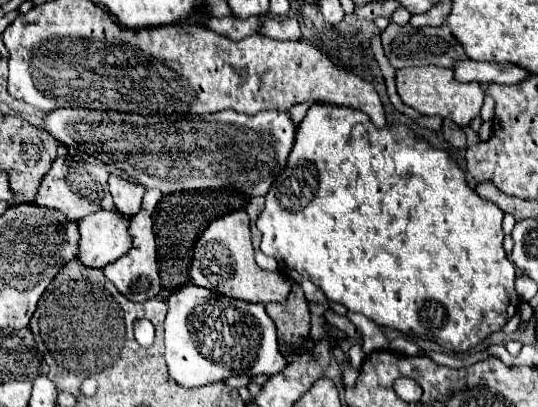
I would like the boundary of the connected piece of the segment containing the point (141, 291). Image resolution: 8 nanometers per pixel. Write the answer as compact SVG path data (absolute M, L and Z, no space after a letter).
M147 189L143 203L141 203L141 211L135 215L133 219L133 249L123 255L121 259L117 259L115 263L109 263L107 267L103 267L105 277L131 301L149 301L155 295L159 295L161 291L161 277L159 277L159 255L157 255L157 243L155 243L155 233L153 233L153 211L159 203L161 191L157 189Z

